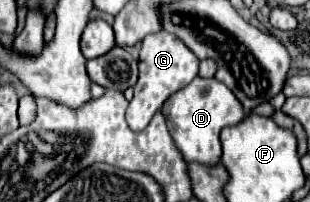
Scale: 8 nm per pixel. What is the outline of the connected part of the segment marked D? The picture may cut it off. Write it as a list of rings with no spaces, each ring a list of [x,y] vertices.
[[[196,77],[190,85],[170,95],[168,101],[162,105],[162,113],[168,121],[168,131],[174,139],[174,145],[178,147],[182,157],[186,161],[204,165],[216,165],[222,157],[220,131],[224,127],[238,125],[246,117],[240,101],[226,85],[222,85],[216,79],[202,79],[202,77]]]

